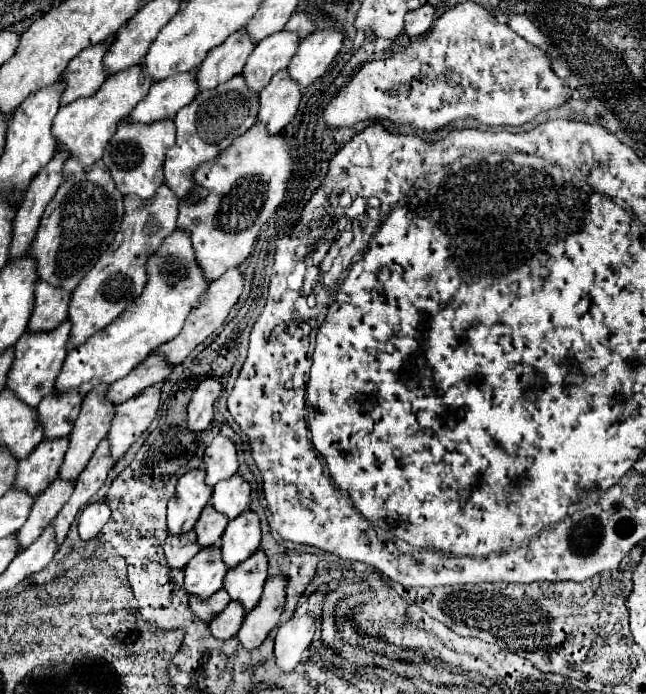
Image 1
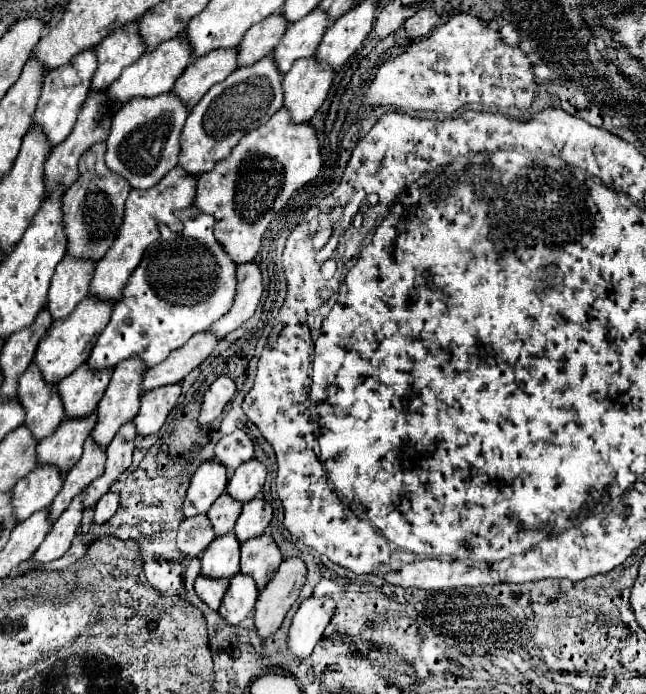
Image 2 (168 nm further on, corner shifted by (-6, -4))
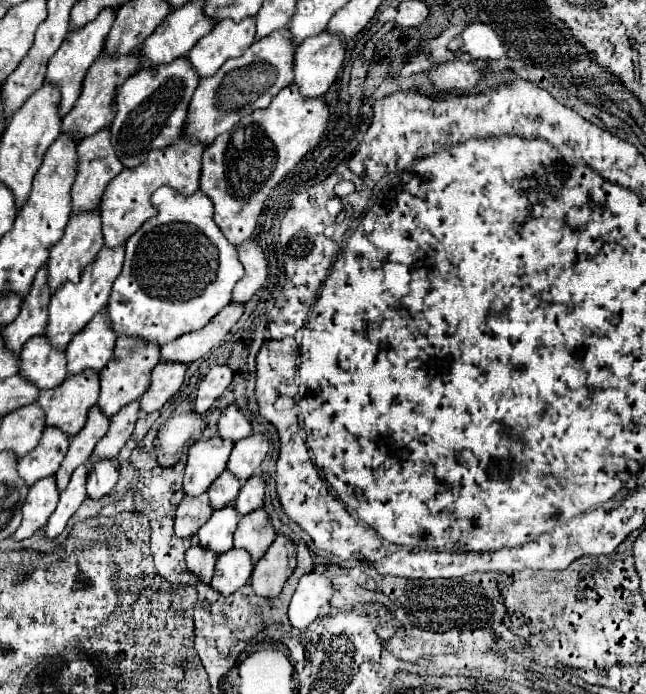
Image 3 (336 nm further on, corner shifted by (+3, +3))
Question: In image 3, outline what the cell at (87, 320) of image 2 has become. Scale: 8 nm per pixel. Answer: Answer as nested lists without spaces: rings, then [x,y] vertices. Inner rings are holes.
[[[124,244],[122,248],[102,248],[102,252],[98,252],[96,260],[92,260],[86,268],[82,268],[82,276],[78,284],[66,282],[62,288],[58,288],[58,292],[54,292],[52,302],[50,302],[50,318],[48,318],[48,326],[44,330],[44,334],[48,336],[50,344],[56,348],[66,348],[68,342],[72,340],[72,336],[76,332],[80,332],[94,314],[98,314],[106,304],[108,304],[108,296],[110,296],[110,288],[118,276],[118,272],[122,270],[122,262],[124,262]]]

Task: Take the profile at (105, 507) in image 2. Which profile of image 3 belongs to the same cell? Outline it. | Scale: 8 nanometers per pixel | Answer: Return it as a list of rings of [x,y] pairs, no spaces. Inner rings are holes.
[[[102,460],[92,466],[88,476],[88,496],[100,500],[106,496],[118,480],[118,464],[114,460]]]

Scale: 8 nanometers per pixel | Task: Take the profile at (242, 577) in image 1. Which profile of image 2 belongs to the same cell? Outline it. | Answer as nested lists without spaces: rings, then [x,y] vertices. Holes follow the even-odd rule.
[[[269,533],[241,545],[241,575],[251,575],[259,591],[269,583],[281,563],[283,557]]]

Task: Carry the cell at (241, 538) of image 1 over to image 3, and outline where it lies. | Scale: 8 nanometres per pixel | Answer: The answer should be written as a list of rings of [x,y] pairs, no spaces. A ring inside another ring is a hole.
[[[256,472],[254,476],[250,476],[244,486],[240,488],[240,494],[236,498],[236,510],[240,516],[262,508],[262,500],[264,500],[264,486],[266,486],[266,476],[262,472]]]

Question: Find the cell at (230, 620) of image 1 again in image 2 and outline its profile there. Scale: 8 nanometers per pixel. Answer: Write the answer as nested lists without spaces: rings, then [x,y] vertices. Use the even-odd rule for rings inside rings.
[[[237,573],[231,579],[231,585],[223,597],[223,603],[219,607],[219,615],[229,623],[229,625],[239,625],[243,619],[247,619],[255,607],[257,601],[257,587],[251,577],[245,577]]]

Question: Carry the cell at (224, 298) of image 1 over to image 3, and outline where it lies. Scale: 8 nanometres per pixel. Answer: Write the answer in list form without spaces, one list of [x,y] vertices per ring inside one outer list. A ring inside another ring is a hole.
[[[244,240],[238,246],[238,254],[240,254],[240,262],[246,268],[244,278],[234,286],[232,292],[232,300],[238,302],[248,302],[256,290],[262,288],[262,284],[266,282],[268,276],[268,262],[264,256],[262,246],[258,244],[258,240]]]

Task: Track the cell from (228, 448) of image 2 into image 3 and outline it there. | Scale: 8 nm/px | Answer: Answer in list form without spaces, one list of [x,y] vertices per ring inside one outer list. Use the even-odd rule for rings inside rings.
[[[230,402],[222,416],[220,416],[220,422],[218,422],[218,432],[222,438],[228,438],[228,440],[242,440],[246,436],[252,434],[252,422],[250,418],[240,410],[240,406],[236,402]]]

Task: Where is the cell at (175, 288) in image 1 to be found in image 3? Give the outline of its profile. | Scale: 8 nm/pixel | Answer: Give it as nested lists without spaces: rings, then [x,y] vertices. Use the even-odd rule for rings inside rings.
[[[162,186],[154,192],[152,204],[158,208],[158,214],[146,220],[126,242],[126,260],[122,272],[114,280],[108,314],[116,334],[136,334],[146,342],[164,346],[186,332],[204,328],[204,324],[232,300],[232,288],[244,276],[244,266],[238,260],[236,246],[230,244],[214,224],[214,206],[206,194],[198,190],[194,196],[182,196],[168,186]]]

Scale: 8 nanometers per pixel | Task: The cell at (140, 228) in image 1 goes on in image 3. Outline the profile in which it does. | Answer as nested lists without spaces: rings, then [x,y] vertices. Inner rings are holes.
[[[190,136],[178,138],[178,144],[170,144],[170,148],[158,148],[158,152],[150,152],[150,156],[138,168],[124,168],[108,186],[102,196],[102,222],[104,222],[104,244],[114,248],[124,244],[148,218],[156,214],[150,196],[160,186],[170,186],[178,194],[194,194],[198,190],[198,176],[202,170],[202,144],[194,144]]]

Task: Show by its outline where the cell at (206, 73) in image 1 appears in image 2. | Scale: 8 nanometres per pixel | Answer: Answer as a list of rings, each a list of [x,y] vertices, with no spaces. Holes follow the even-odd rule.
[[[279,13],[269,15],[263,23],[255,23],[255,27],[251,27],[243,35],[237,47],[237,67],[249,67],[267,57],[273,51],[275,43],[279,43],[283,31],[287,31],[287,27],[287,21],[283,21]]]

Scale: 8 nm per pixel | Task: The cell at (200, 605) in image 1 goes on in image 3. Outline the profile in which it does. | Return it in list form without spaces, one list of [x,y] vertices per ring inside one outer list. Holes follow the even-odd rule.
[[[194,542],[186,550],[186,564],[188,564],[190,572],[196,574],[204,584],[210,584],[210,580],[212,580],[214,562],[216,562],[214,552],[210,552],[210,548],[202,548],[198,542]]]

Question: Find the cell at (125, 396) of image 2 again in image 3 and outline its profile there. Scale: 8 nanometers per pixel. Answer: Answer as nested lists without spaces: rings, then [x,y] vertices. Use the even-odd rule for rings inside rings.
[[[118,336],[114,346],[114,356],[108,360],[106,368],[100,372],[100,400],[98,406],[106,416],[114,416],[122,406],[132,400],[138,400],[142,392],[150,386],[150,372],[160,364],[160,348],[158,344],[146,344],[146,340],[138,340],[138,336]]]

